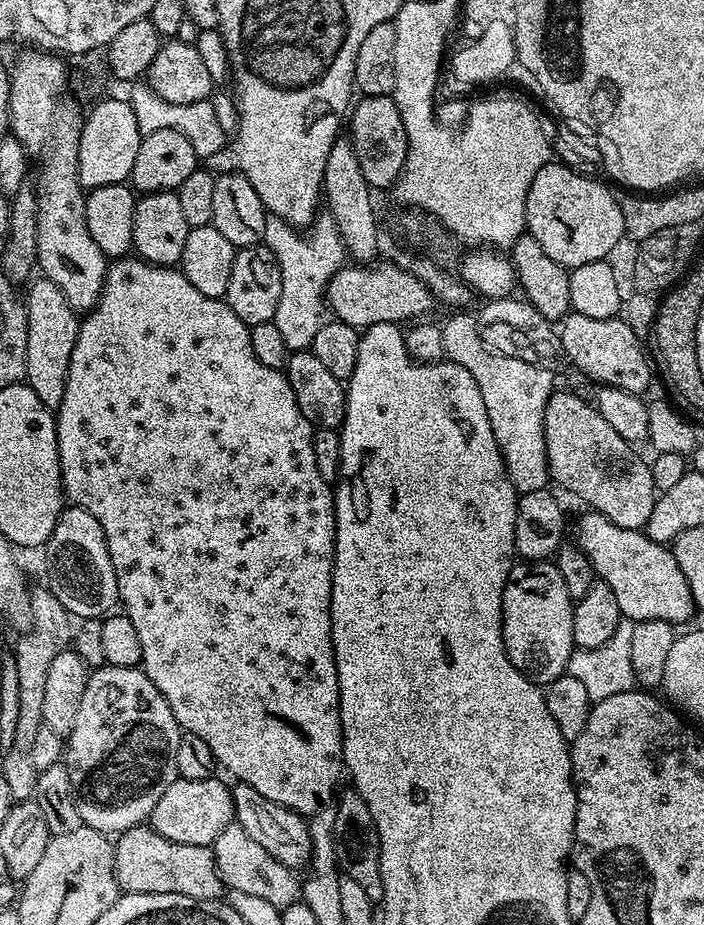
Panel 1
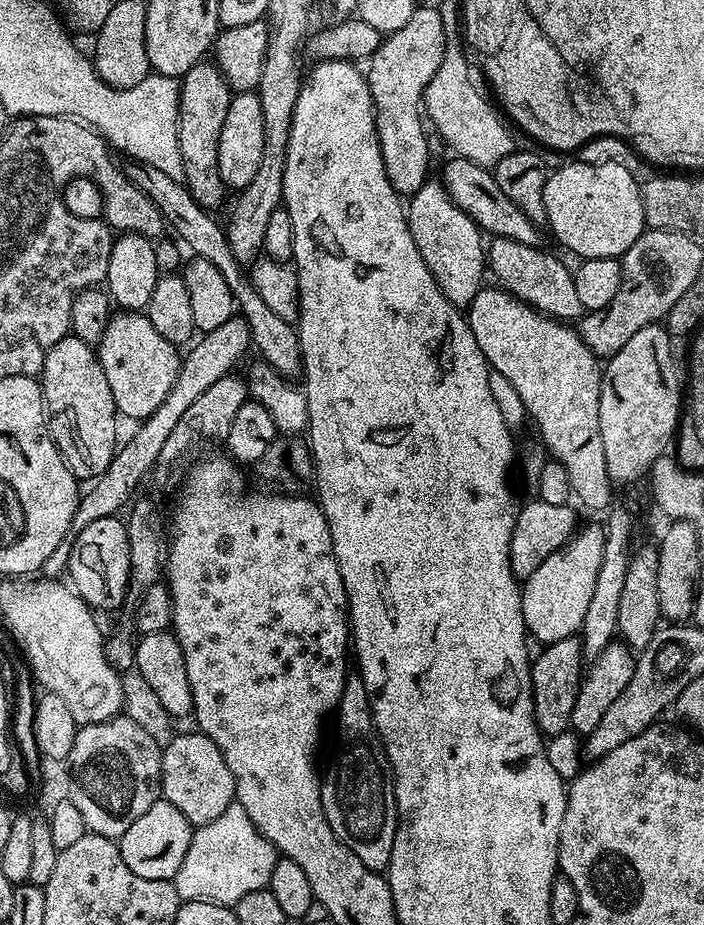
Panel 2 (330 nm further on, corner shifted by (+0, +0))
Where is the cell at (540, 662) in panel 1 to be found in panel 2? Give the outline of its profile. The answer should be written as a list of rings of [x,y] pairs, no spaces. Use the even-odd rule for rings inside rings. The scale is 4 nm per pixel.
[[[598,523],[588,524],[572,533],[572,537],[550,558],[542,562],[523,581],[520,601],[524,615],[524,627],[533,641],[540,640],[541,645],[553,644],[562,638],[577,635],[590,607],[590,598],[598,582],[598,570],[602,564],[604,531]]]

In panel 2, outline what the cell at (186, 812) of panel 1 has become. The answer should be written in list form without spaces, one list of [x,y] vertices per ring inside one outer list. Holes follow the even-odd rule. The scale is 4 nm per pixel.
[[[163,798],[156,800],[154,806],[142,814],[142,818],[137,818],[130,825],[130,830],[118,837],[122,862],[126,862],[138,878],[175,881],[182,858],[186,858],[186,850],[190,850],[193,831],[193,824],[186,814],[182,814],[182,810],[178,810],[178,806]]]

